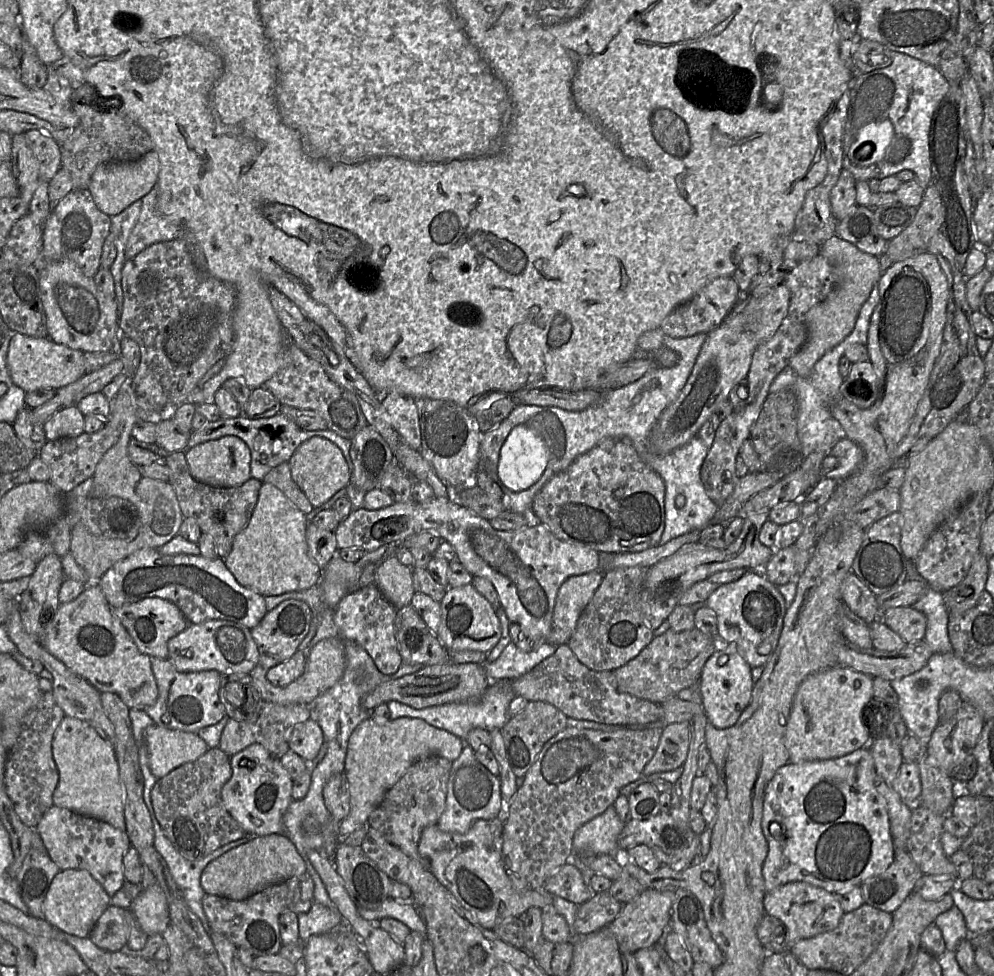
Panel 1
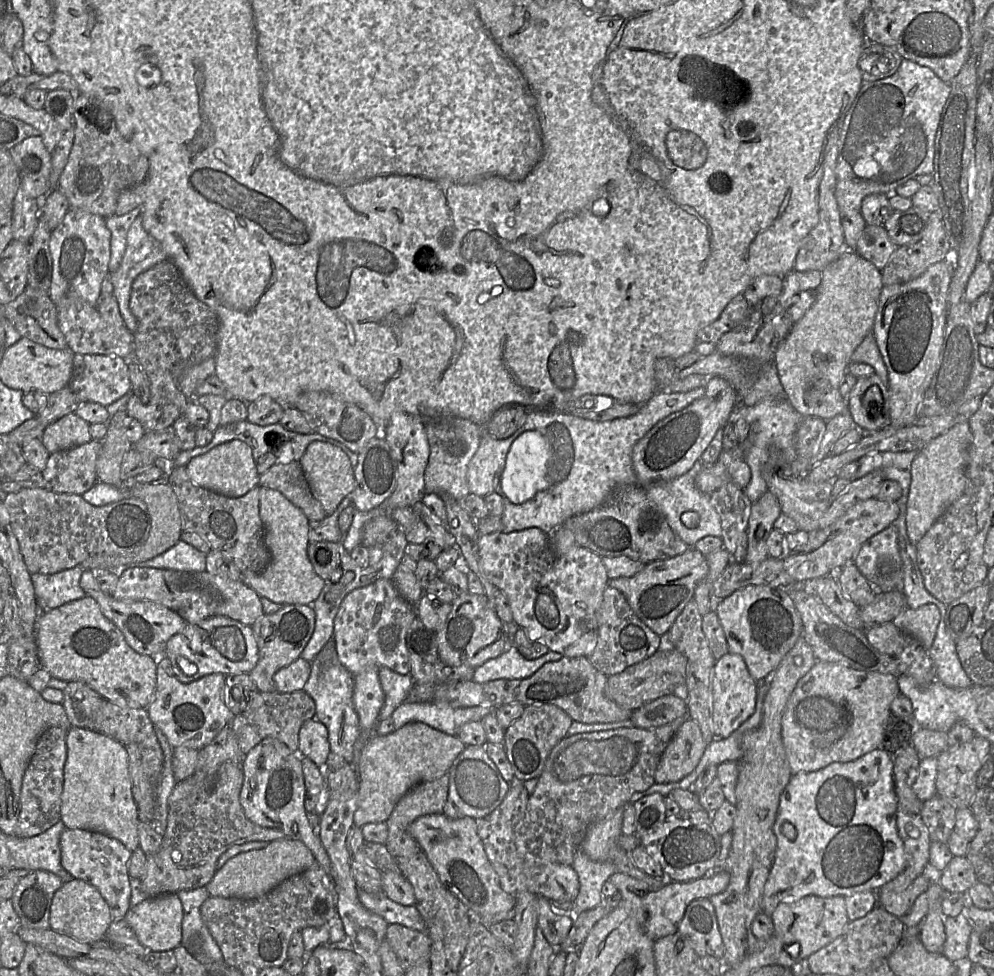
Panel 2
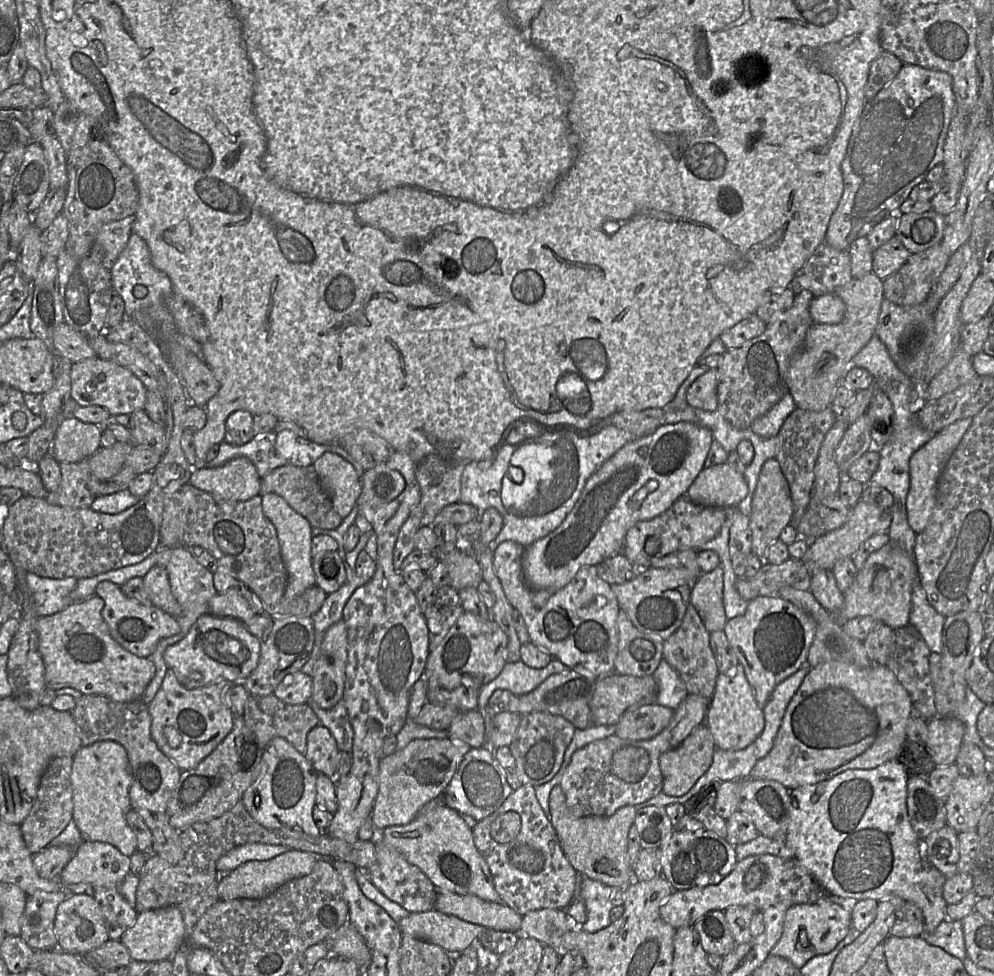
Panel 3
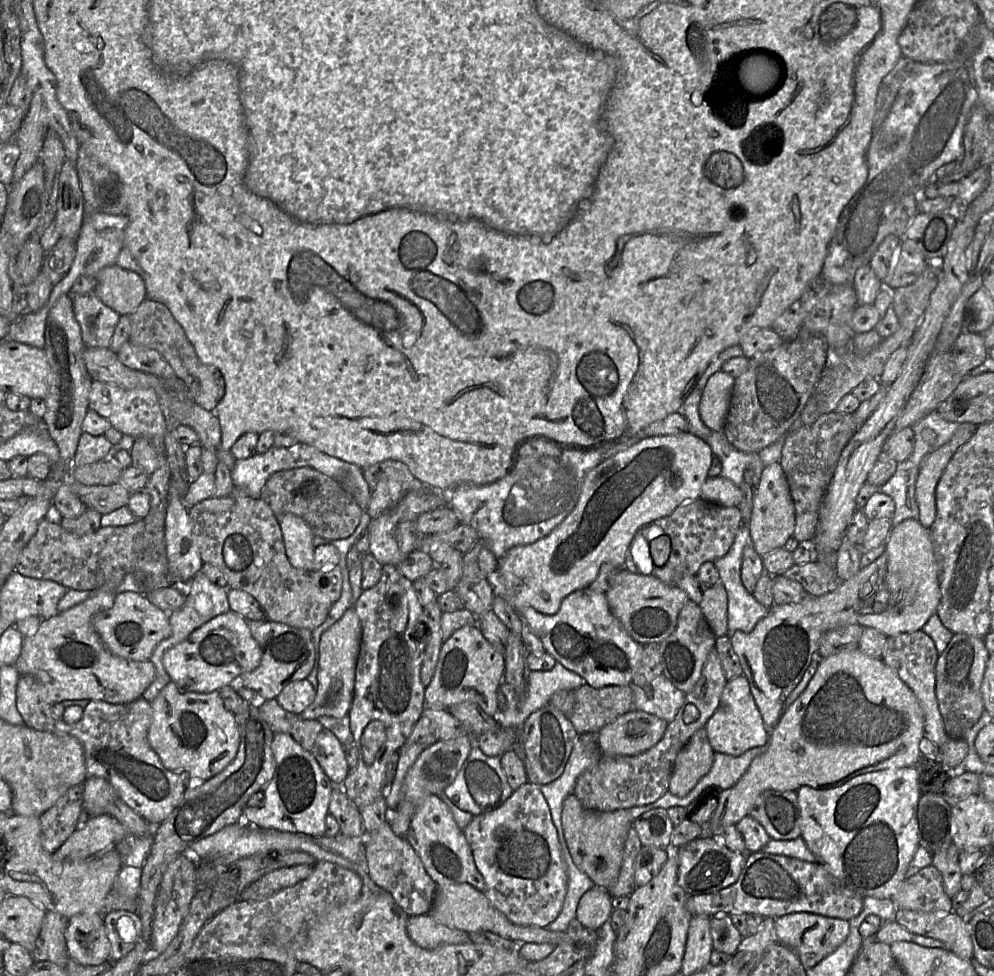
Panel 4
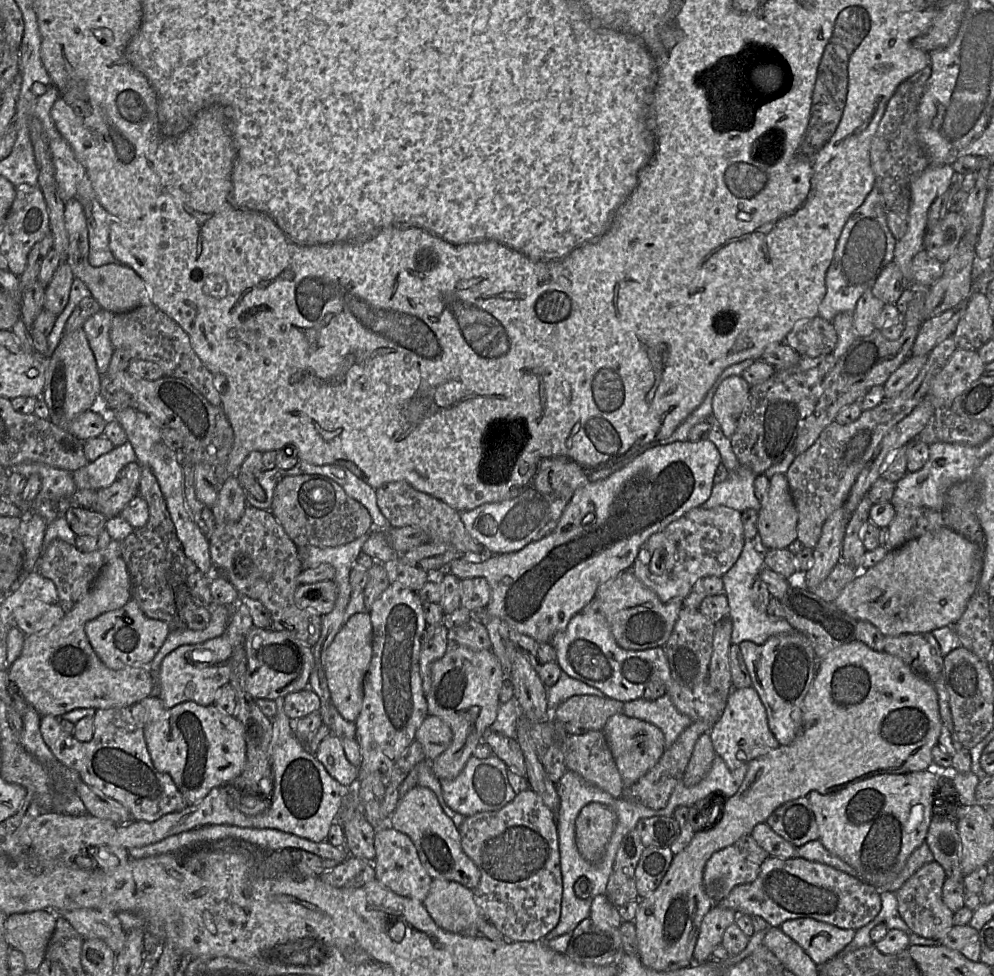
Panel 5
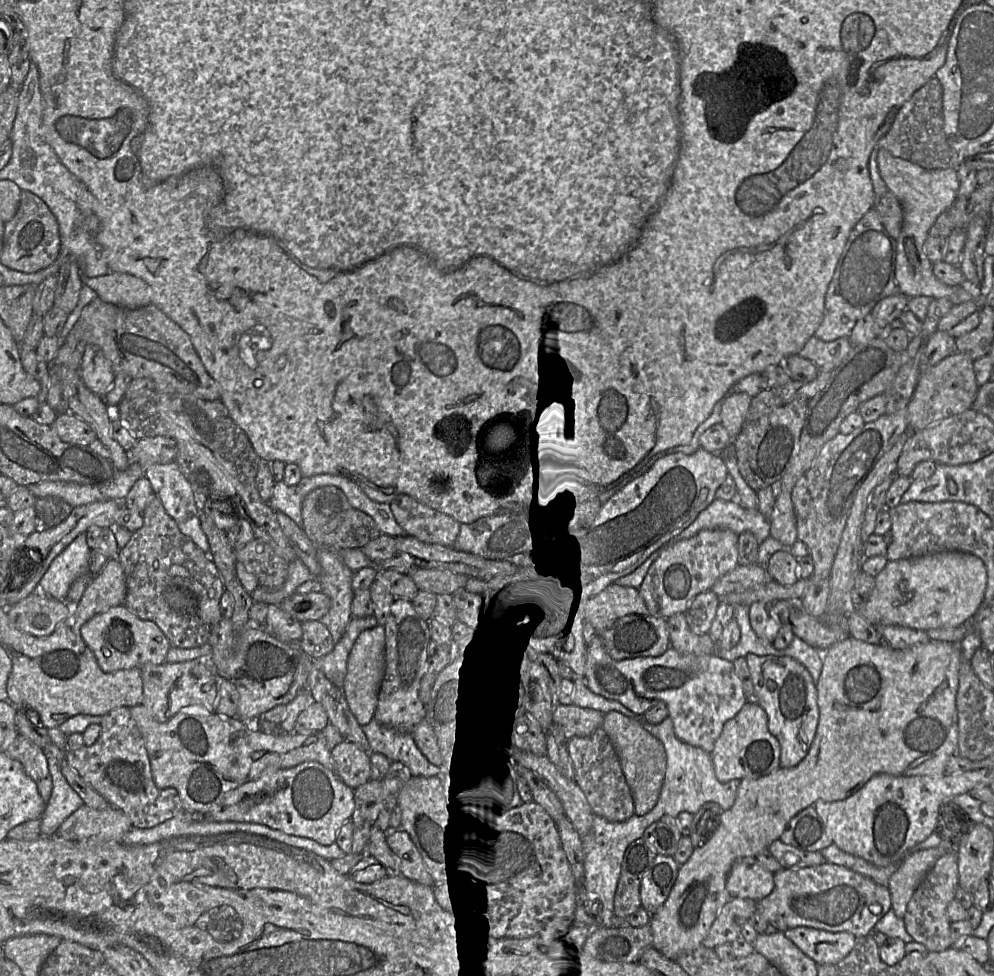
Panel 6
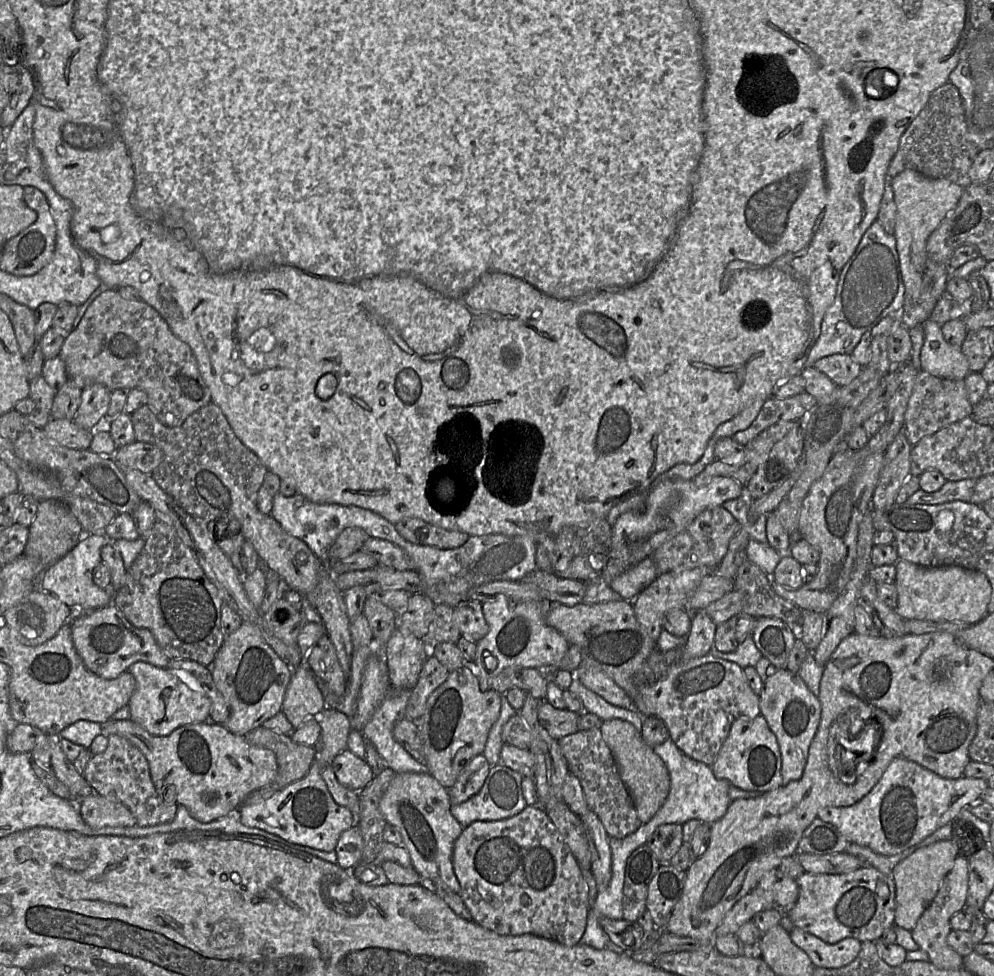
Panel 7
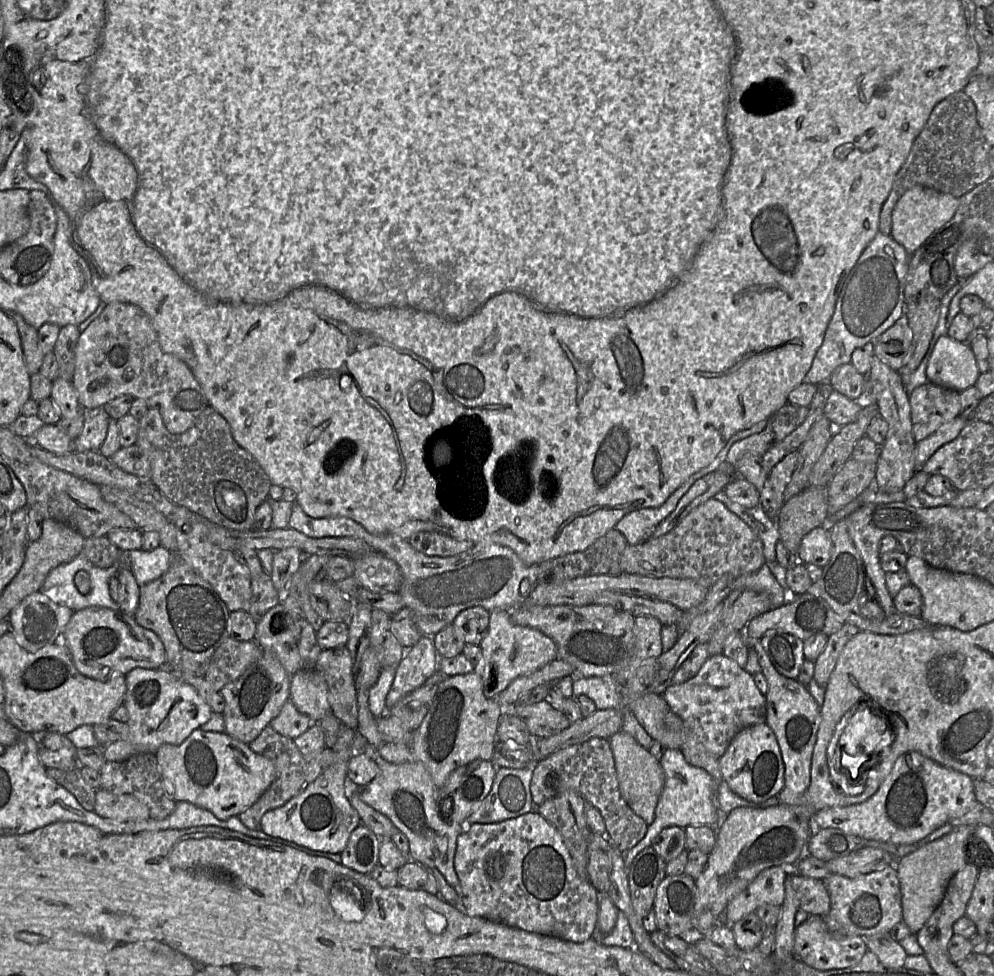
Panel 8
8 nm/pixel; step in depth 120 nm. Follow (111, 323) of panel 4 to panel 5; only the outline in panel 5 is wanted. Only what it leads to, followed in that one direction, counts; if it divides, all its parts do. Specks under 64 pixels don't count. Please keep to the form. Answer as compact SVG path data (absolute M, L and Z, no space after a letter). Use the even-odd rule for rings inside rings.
M101 309L88 318L83 325L100 376L108 371L115 350L110 340L110 328L113 316L114 313Z

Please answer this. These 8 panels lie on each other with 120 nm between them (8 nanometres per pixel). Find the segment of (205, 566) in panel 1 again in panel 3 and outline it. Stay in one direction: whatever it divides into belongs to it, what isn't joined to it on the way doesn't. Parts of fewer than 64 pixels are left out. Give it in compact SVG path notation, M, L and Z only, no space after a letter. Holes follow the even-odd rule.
M154 566L142 577L142 580L152 606L174 617L181 615L182 609L172 593L170 579L164 567ZM235 590L216 593L209 602L208 613L237 619L245 625L256 615L247 600Z

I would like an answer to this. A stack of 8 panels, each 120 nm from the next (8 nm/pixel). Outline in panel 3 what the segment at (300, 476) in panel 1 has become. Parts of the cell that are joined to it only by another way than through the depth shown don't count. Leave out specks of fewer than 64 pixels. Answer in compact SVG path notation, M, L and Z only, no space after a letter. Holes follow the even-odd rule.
M325 452L312 467L330 495L336 512L346 517L356 506L362 491L361 479L354 466L336 453Z

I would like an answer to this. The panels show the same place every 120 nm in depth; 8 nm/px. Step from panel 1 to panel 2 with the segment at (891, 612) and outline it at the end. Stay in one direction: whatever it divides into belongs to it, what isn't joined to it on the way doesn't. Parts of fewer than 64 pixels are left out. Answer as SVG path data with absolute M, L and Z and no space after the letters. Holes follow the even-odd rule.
M924 605L917 609L905 608L892 623L901 632L914 637L927 650L933 643L940 614L935 605Z

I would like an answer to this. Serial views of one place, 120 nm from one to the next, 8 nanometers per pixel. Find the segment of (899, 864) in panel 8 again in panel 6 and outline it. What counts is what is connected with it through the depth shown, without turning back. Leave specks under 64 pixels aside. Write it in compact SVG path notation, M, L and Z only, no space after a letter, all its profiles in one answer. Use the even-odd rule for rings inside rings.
M938 846L911 853L904 858L888 883L892 909L897 917L903 919L913 893L936 861L947 852L955 851Z

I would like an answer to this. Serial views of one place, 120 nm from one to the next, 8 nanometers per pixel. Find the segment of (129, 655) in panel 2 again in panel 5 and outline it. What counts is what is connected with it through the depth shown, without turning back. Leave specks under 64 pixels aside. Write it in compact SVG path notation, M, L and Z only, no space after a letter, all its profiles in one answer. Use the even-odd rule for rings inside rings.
M121 557L109 561L100 571L88 593L51 629L27 635L20 655L8 669L8 678L24 700L40 716L61 718L78 708L123 708L150 697L153 678L148 666L131 666L121 670L108 668L93 650L85 633L88 621L123 607L131 599L131 581Z

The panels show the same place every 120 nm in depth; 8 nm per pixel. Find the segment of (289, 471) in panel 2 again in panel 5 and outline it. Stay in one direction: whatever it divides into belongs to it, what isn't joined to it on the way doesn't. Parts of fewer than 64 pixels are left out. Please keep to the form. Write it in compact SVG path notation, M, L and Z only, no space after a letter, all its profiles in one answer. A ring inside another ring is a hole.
M319 474L291 475L282 478L275 488L270 511L297 548L341 546L372 531L372 519L368 510L348 496L335 481Z

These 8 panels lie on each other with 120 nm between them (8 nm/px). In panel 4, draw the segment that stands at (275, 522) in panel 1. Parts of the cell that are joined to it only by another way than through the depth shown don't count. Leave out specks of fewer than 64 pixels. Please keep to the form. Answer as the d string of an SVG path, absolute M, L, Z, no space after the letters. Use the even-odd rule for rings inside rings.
M286 513L278 516L285 551L291 565L297 569L312 572L314 561L314 534L302 518Z

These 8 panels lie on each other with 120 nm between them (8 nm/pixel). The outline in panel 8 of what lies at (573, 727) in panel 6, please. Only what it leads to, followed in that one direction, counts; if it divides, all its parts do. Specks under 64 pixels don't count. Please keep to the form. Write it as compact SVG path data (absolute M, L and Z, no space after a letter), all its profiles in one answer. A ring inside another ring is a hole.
M544 700L531 705L514 705L512 713L524 721L533 738L548 738L571 725L563 712Z

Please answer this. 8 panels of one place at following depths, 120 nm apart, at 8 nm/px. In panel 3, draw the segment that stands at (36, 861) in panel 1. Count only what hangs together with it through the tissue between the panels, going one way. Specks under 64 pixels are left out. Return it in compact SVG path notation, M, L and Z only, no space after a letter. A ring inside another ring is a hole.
M36 891L28 895L21 917L20 937L35 951L58 948L54 923L59 904L68 895L63 891Z

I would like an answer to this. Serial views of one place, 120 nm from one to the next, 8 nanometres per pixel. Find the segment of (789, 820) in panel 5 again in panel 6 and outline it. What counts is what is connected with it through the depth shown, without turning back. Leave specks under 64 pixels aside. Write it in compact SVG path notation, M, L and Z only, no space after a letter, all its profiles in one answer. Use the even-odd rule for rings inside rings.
M814 806L797 813L787 824L782 842L807 851L821 851L833 844L825 824Z

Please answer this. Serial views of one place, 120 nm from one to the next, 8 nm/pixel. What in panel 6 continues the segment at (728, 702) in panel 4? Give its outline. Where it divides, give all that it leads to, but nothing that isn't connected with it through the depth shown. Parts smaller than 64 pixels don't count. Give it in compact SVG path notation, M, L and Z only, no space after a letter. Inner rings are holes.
M749 699L736 716L725 722L710 754L716 778L720 782L760 778L781 767L780 743L769 731L766 711L753 699Z

